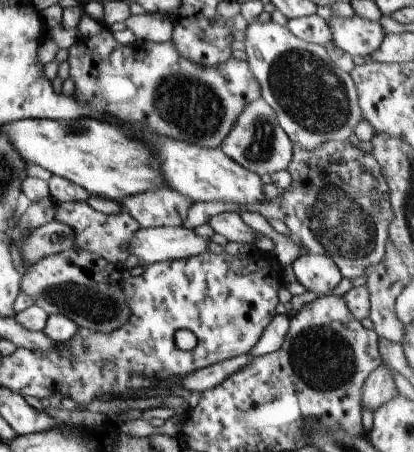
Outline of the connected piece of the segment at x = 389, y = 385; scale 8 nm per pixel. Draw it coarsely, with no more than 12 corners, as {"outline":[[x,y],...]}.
{"outline":[[382,363],[361,391],[362,408],[375,412],[398,396],[393,371]]}

